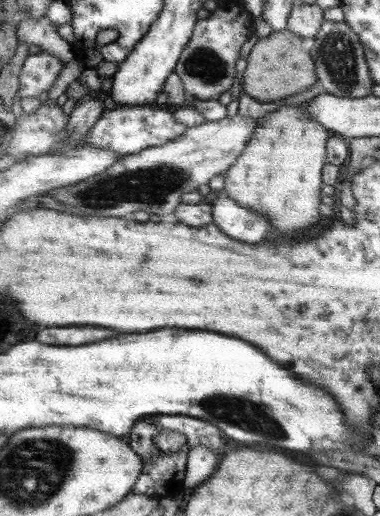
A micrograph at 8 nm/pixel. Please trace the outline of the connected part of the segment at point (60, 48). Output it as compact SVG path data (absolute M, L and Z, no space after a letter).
M46 17L38 22L30 18L21 22L19 38L22 42L38 46L41 50L53 54L65 64L76 58L69 42L59 36L57 27Z

